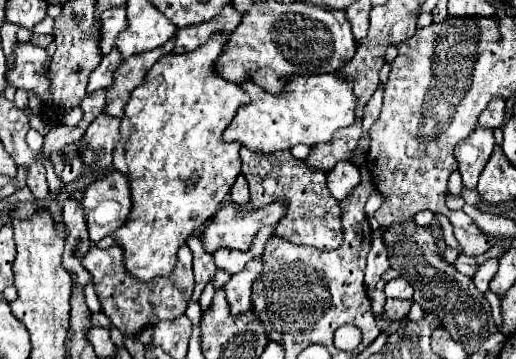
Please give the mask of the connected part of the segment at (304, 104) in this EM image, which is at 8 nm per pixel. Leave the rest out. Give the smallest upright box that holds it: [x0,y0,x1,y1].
[223,75,355,153]

